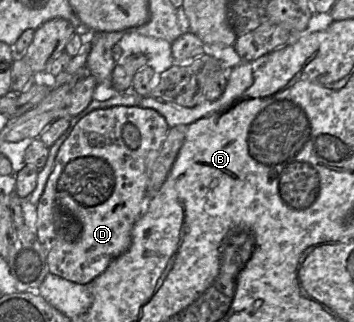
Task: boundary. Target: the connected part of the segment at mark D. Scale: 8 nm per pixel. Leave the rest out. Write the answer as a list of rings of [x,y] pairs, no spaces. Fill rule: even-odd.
[[[115,106],[106,109],[97,109],[82,118],[74,127],[73,131],[61,145],[55,159],[54,169],[51,172],[44,192],[37,205],[37,239],[44,251],[49,272],[61,278],[78,284],[89,284],[99,276],[109,264],[131,245],[131,232],[134,224],[142,215],[145,205],[149,200],[147,195],[147,168],[146,158],[150,152],[156,152],[163,145],[170,127],[165,118],[154,109],[141,108],[138,106]]]

